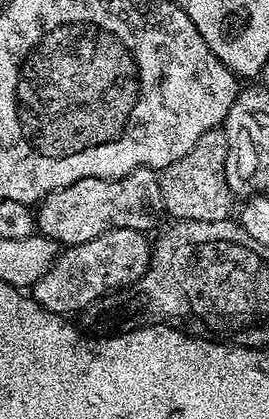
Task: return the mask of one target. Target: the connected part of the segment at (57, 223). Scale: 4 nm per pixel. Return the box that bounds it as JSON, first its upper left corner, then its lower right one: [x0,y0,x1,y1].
[37,168,165,248]

